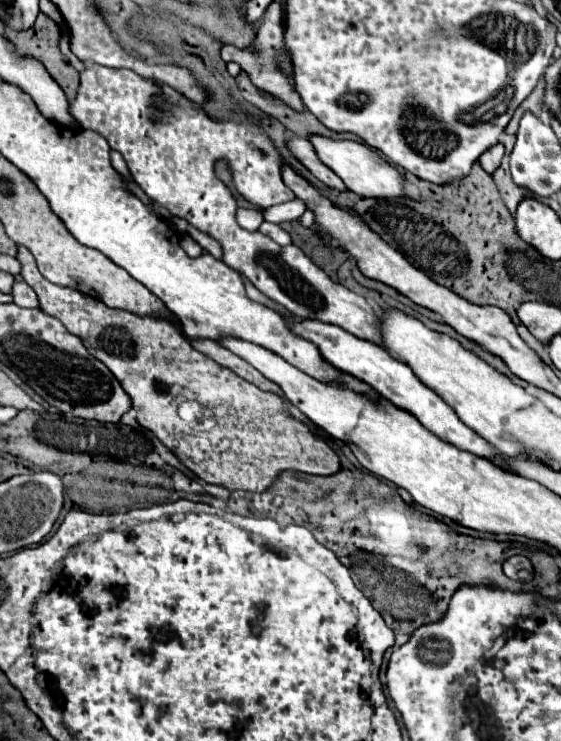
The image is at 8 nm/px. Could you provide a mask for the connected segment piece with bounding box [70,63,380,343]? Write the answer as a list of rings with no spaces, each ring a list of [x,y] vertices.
[[[96,63],[86,65],[80,73],[78,97],[70,103],[70,109],[84,129],[100,133],[112,149],[122,153],[134,181],[150,201],[216,239],[224,249],[222,261],[244,273],[266,297],[272,297],[272,301],[284,305],[296,317],[326,321],[340,325],[360,339],[380,341],[376,311],[364,297],[334,283],[302,253],[302,249],[294,245],[280,247],[270,237],[258,231],[250,233],[238,225],[236,197],[214,173],[214,163],[218,159],[228,161],[238,193],[262,209],[296,197],[282,183],[282,157],[258,127],[212,121],[202,107],[170,85],[148,81],[130,69],[118,71]]]

